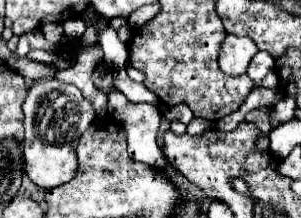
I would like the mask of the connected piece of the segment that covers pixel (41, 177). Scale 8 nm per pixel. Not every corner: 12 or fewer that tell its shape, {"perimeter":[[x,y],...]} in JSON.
{"perimeter":[[40,78],[22,104],[24,172],[46,190],[76,174],[96,118],[72,84]]}

